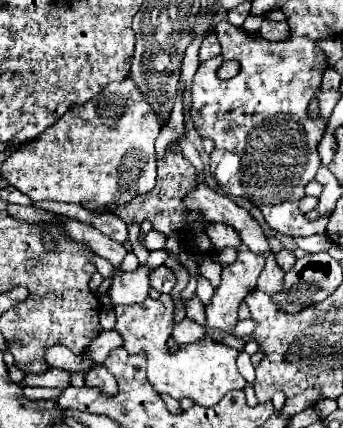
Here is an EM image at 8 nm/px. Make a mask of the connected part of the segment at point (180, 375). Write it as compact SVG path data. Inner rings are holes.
M162 294L158 299L148 297L138 305L114 307L114 311L116 311L116 331L124 337L124 349L128 353L142 351L146 355L148 381L154 385L158 393L166 393L174 399L188 397L196 405L212 407L228 391L244 389L246 381L236 367L238 349L214 343L210 337L206 337L192 345L180 345L180 349L174 355L168 355L166 341L174 327L174 302L170 294Z

